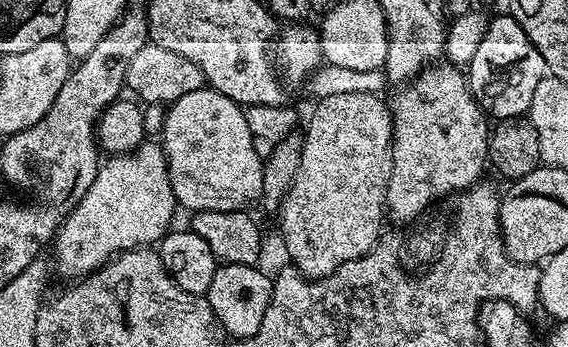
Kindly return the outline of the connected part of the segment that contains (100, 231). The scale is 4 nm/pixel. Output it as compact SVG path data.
M145 140L131 153L108 156L100 164L93 187L89 187L73 206L53 238L61 276L82 279L88 273L102 269L120 253L154 246L167 236L177 202L170 185L163 146L151 141Z

